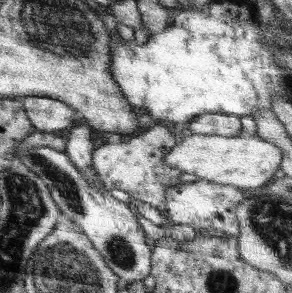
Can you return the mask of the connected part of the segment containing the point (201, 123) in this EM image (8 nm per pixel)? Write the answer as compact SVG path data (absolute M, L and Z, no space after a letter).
M205 113L194 117L188 125L194 134L234 137L243 133L240 118L234 114Z

